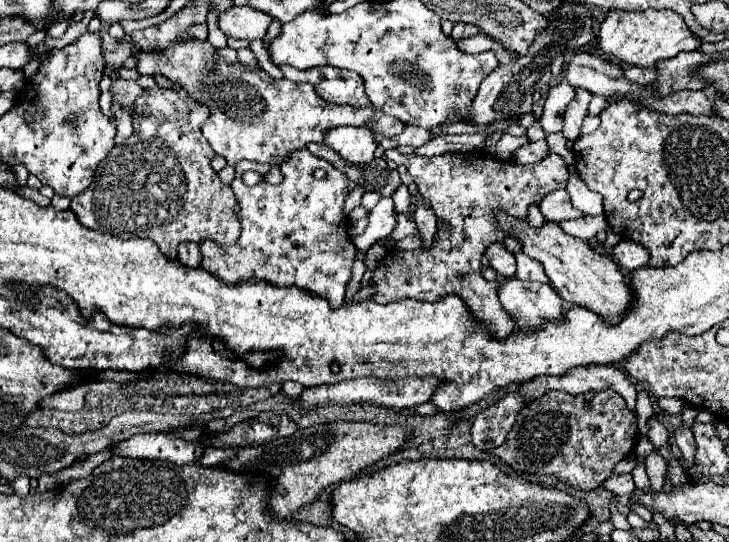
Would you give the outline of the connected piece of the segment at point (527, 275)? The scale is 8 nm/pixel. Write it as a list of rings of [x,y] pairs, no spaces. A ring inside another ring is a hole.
[[[522,251],[514,253],[514,257],[516,257],[516,263],[518,263],[516,277],[520,277],[524,281],[540,281],[540,283],[548,281],[548,277],[546,277],[546,273],[544,273],[544,269],[542,269],[542,265],[538,261],[530,259]]]

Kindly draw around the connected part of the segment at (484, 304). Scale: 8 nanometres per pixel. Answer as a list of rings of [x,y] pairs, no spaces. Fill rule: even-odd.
[[[396,149],[386,151],[386,159],[400,163],[412,175],[414,183],[422,197],[430,199],[432,209],[438,221],[448,221],[450,229],[438,229],[434,245],[424,251],[398,251],[392,249],[382,259],[378,269],[374,271],[372,285],[374,285],[374,301],[378,303],[392,303],[400,299],[418,299],[418,301],[438,301],[448,293],[456,293],[464,299],[476,319],[486,323],[498,337],[508,335],[514,329],[510,315],[500,307],[498,301],[498,281],[486,281],[482,277],[482,255],[486,247],[494,241],[502,241],[508,237],[504,231],[496,227],[494,211],[508,209],[512,217],[524,219],[528,213],[528,205],[538,201],[554,191],[566,187],[568,167],[560,155],[550,153],[548,159],[534,163],[534,165],[518,165],[512,161],[498,161],[492,159],[484,151],[452,151],[442,153],[436,157],[418,157],[418,155],[402,155]]]

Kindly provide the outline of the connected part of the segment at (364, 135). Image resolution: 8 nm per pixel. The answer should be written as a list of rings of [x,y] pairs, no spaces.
[[[334,127],[324,133],[324,145],[350,163],[370,163],[374,159],[374,133],[362,127]]]

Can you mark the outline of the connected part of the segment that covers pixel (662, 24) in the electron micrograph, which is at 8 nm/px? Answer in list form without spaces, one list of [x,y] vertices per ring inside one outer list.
[[[610,11],[600,25],[598,39],[604,53],[636,67],[656,67],[658,61],[672,59],[680,51],[696,51],[702,43],[700,39],[696,39],[696,35],[692,35],[684,19],[674,11]]]

